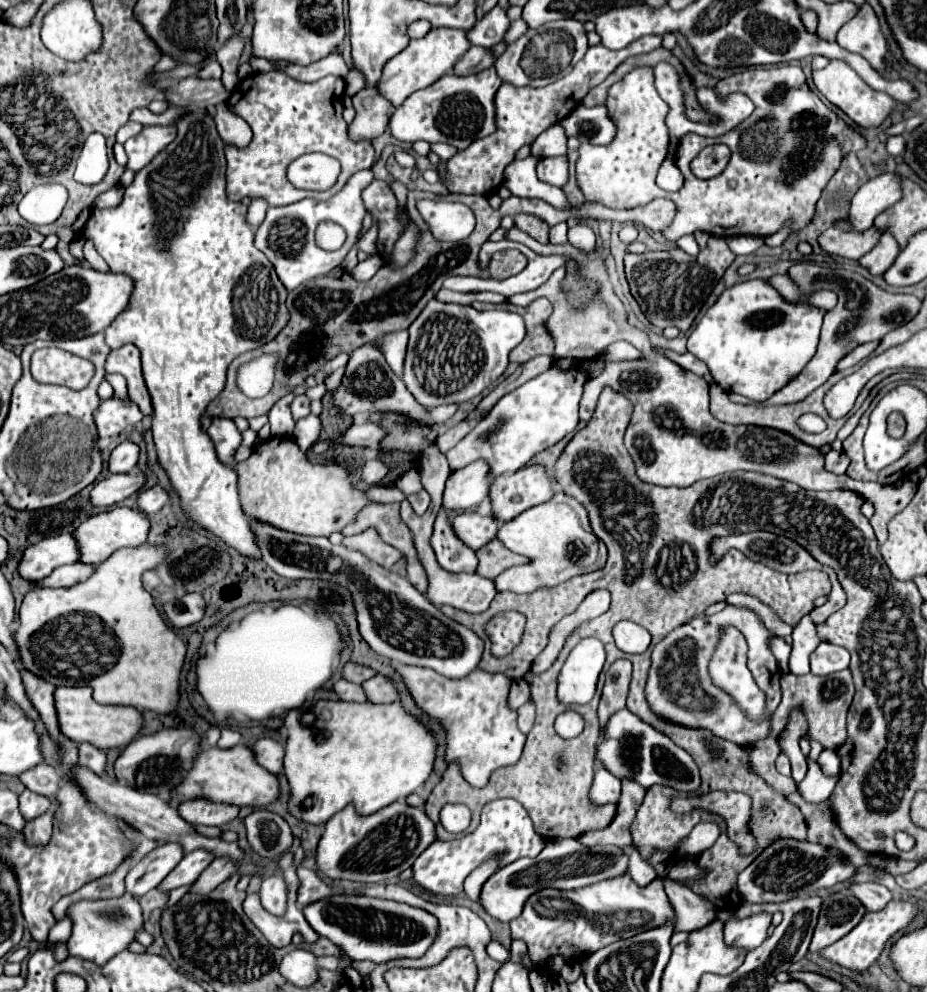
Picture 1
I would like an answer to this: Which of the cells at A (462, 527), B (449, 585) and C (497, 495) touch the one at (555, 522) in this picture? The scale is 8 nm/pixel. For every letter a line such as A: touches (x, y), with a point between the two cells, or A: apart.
A: touches (498, 530)
B: touches (495, 585)
C: touches (530, 507)

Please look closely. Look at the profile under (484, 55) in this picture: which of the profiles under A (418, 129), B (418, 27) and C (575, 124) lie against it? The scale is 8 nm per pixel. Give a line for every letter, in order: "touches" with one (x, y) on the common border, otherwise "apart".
A: touches (472, 73)
B: apart
C: apart

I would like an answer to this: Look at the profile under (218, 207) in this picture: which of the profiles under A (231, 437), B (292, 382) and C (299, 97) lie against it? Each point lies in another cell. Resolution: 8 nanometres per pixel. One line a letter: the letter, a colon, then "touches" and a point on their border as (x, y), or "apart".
A: touches (216, 453)
B: touches (285, 325)
C: touches (225, 177)

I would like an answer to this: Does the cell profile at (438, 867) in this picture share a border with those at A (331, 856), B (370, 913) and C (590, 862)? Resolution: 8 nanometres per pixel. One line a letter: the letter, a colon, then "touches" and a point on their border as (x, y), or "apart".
A: touches (423, 853)
B: apart
C: touches (524, 856)

